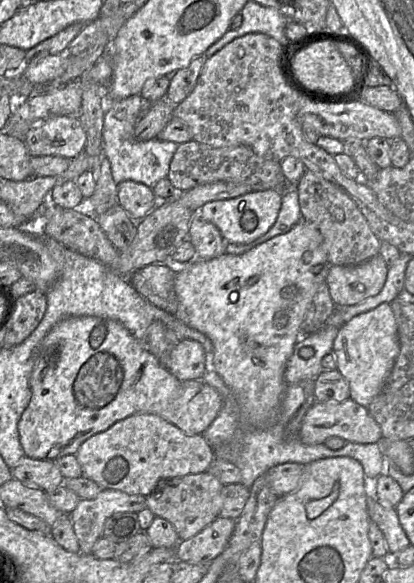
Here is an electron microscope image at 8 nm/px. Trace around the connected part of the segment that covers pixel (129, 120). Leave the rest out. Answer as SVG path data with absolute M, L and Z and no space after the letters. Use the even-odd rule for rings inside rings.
M141 93L118 101L106 98L104 102L103 151L110 162L115 183L118 185L131 180L152 187L160 179L167 178L170 162L179 144L158 138L140 141L134 135L135 126L150 103L143 100Z

